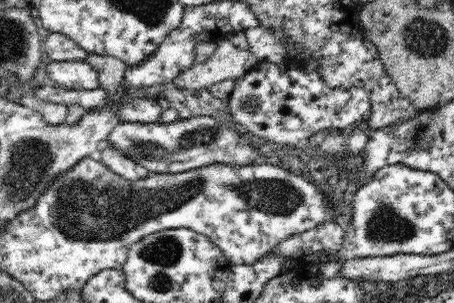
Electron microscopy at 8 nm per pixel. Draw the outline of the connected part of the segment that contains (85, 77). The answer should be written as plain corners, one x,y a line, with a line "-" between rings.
85,60
47,62
46,72
55,86
65,89
94,90
99,87
98,73

